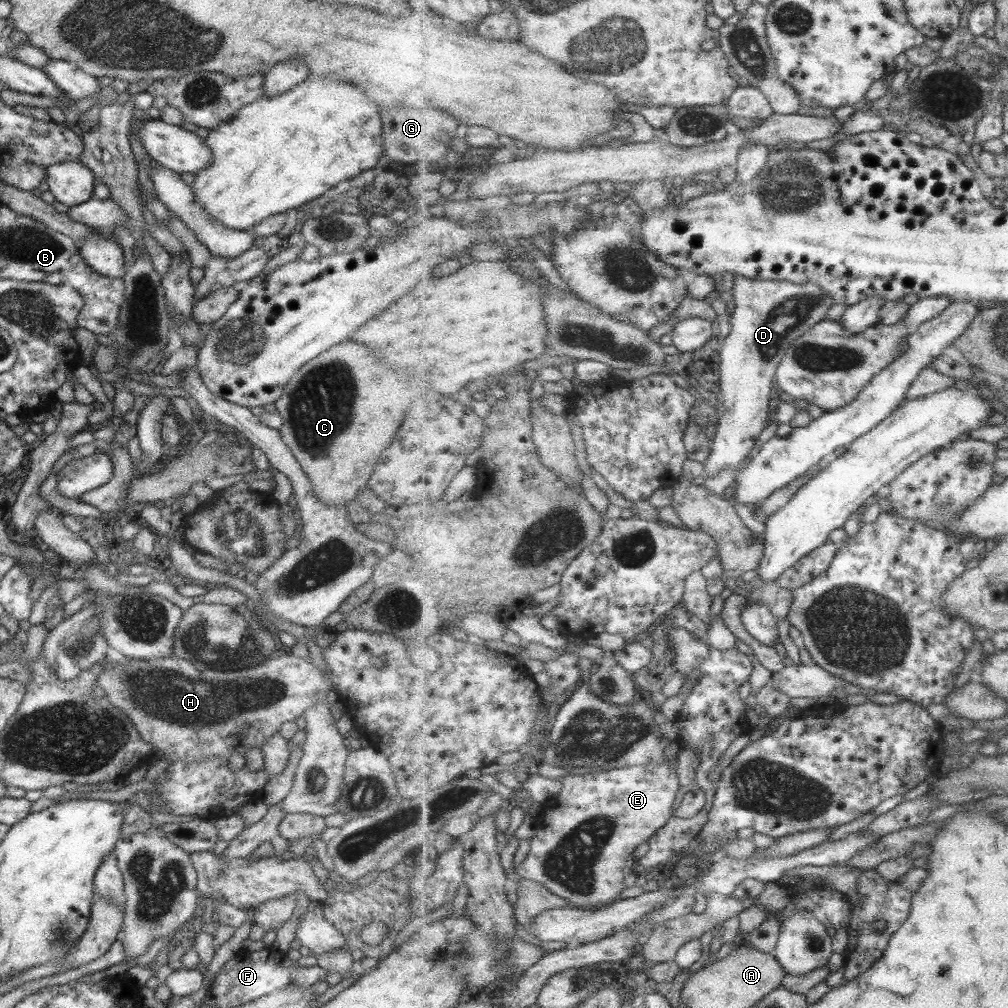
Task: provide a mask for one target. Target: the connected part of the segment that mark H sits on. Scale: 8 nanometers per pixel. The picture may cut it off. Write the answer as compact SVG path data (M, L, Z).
M285 654L279 658L268 658L267 660L259 663L257 666L251 668L244 668L243 670L231 670L227 672L219 672L216 670L200 671L193 668L193 664L185 662L185 660L175 656L167 658L152 658L151 660L137 660L127 658L126 656L119 661L109 659L104 656L104 660L97 665L101 665L104 670L100 672L97 677L96 684L99 686L99 693L107 697L107 700L120 708L129 717L129 720L134 724L139 736L145 743L149 743L153 750L161 750L163 755L161 758L171 762L183 762L183 764L197 764L197 762L205 762L209 757L219 757L221 760L227 760L235 750L242 756L247 748L261 747L263 742L271 735L278 732L279 725L285 721L293 721L295 718L302 716L302 714L311 708L316 702L324 701L325 696L329 690L333 690L330 681L326 679L322 672L310 663L307 658L298 658L292 654Z

